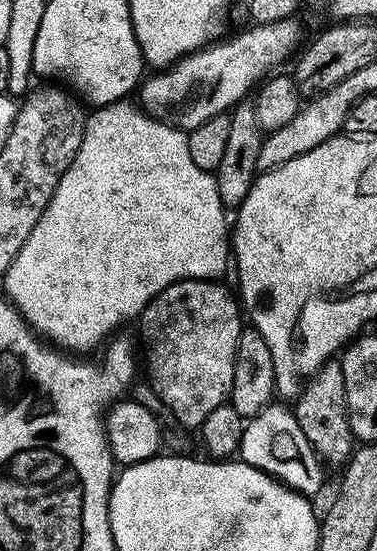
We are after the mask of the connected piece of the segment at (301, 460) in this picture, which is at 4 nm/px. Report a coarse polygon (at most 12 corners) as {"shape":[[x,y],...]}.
{"shape":[[288,406],[244,424],[237,457],[315,499],[320,458]]}

